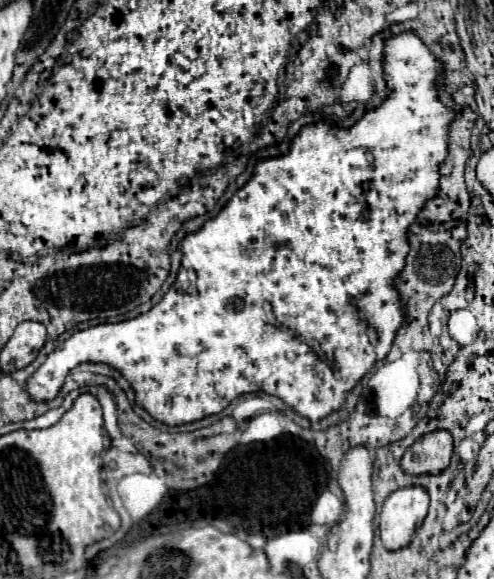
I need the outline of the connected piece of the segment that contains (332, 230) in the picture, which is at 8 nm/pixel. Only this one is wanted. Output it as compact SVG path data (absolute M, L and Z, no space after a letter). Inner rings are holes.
M410 31L392 37L386 41L384 49L384 73L386 83L392 87L392 95L382 101L382 105L374 111L368 111L352 129L338 129L326 123L308 125L304 127L296 139L290 145L290 151L276 159L266 159L256 165L254 177L234 193L234 197L228 201L228 205L210 221L204 223L204 227L188 235L180 241L180 251L184 255L182 267L178 271L176 283L170 287L170 291L164 295L164 299L154 305L148 313L138 315L136 319L122 321L122 323L102 323L96 327L88 327L84 331L76 331L70 339L60 343L48 359L40 365L40 369L30 377L28 381L28 393L36 401L48 401L54 399L64 385L64 379L70 369L74 369L78 363L94 361L94 363L108 363L110 367L118 369L134 387L136 401L160 423L166 425L180 425L180 423L192 423L198 419L204 419L208 415L220 413L224 407L230 405L232 399L244 393L252 391L264 391L270 395L280 397L288 407L292 407L302 417L308 417L310 421L318 421L326 417L328 413L336 411L344 403L344 395L374 367L376 361L384 359L390 351L390 345L394 341L394 333L404 321L404 305L392 285L392 277L404 267L404 257L408 253L408 241L406 231L416 219L416 211L436 195L438 191L438 165L446 159L446 147L448 147L448 125L454 121L454 113L444 107L438 101L438 89L436 89L436 77L440 73L438 59L430 53L430 49ZM194 271L194 279L190 273ZM310 341L318 341L322 353L328 361L320 359L320 355L310 347Z

